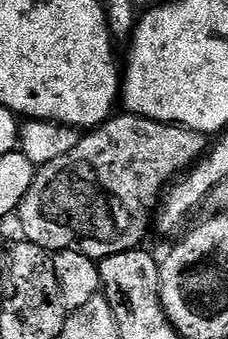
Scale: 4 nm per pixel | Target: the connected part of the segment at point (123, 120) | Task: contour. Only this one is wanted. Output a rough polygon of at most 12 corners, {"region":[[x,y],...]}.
{"region":[[113,114],[37,170],[23,238],[137,250],[200,131]]}

